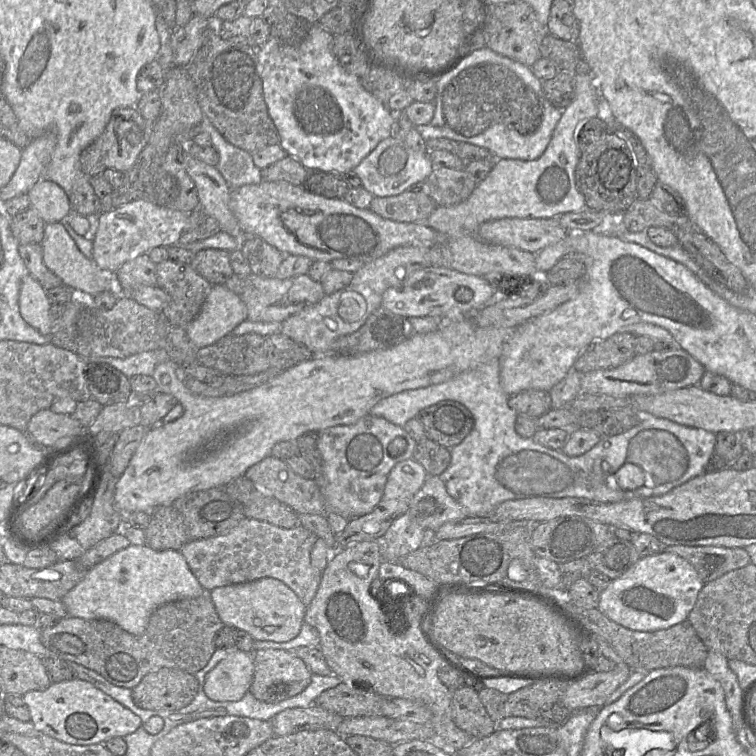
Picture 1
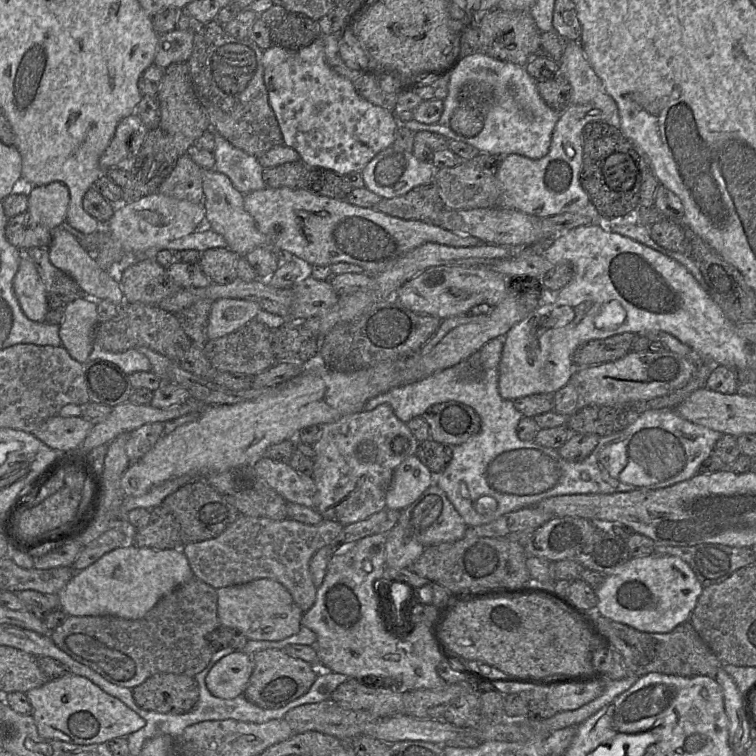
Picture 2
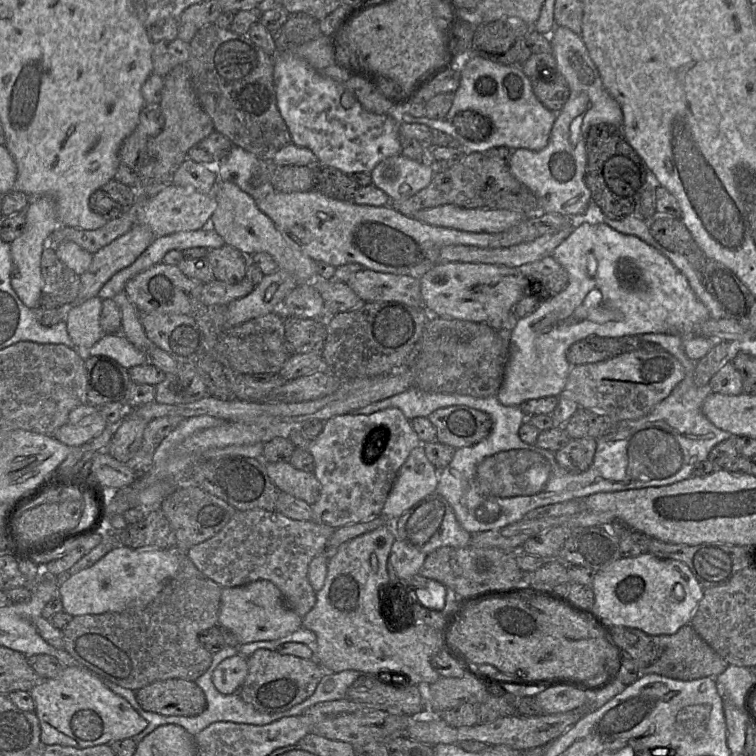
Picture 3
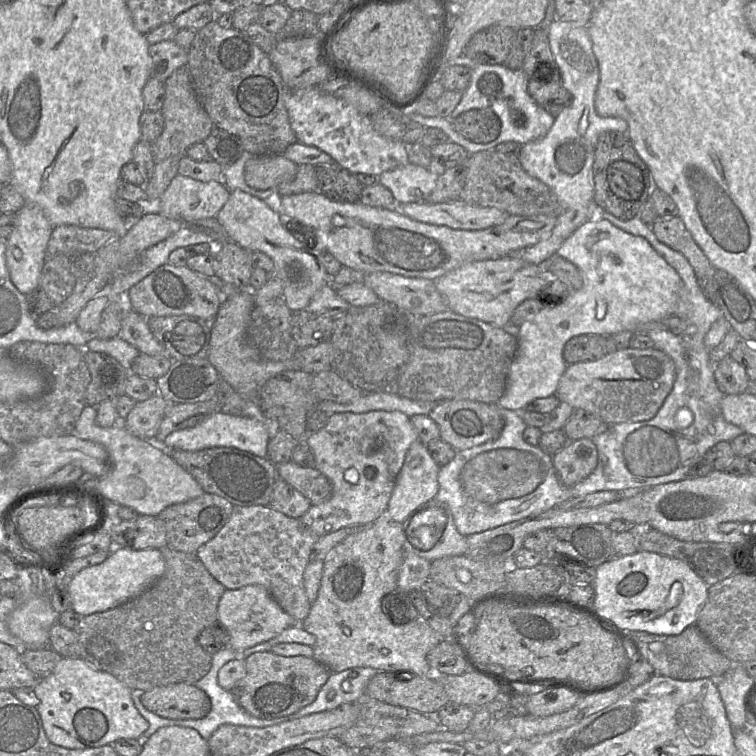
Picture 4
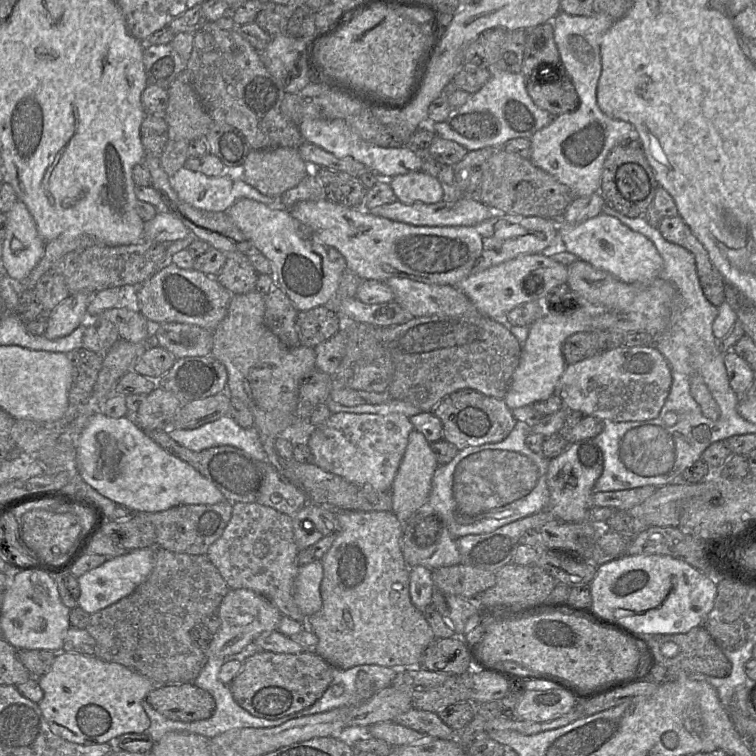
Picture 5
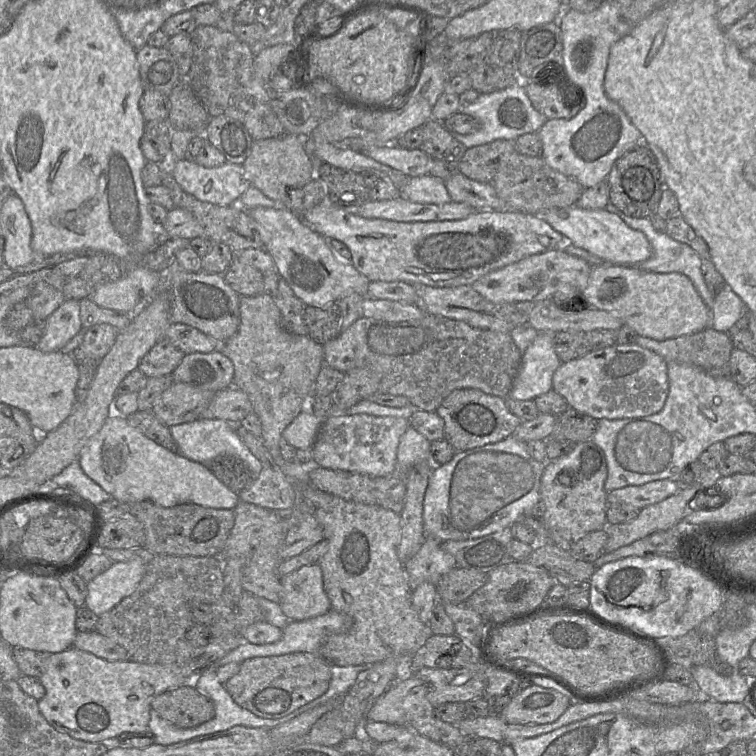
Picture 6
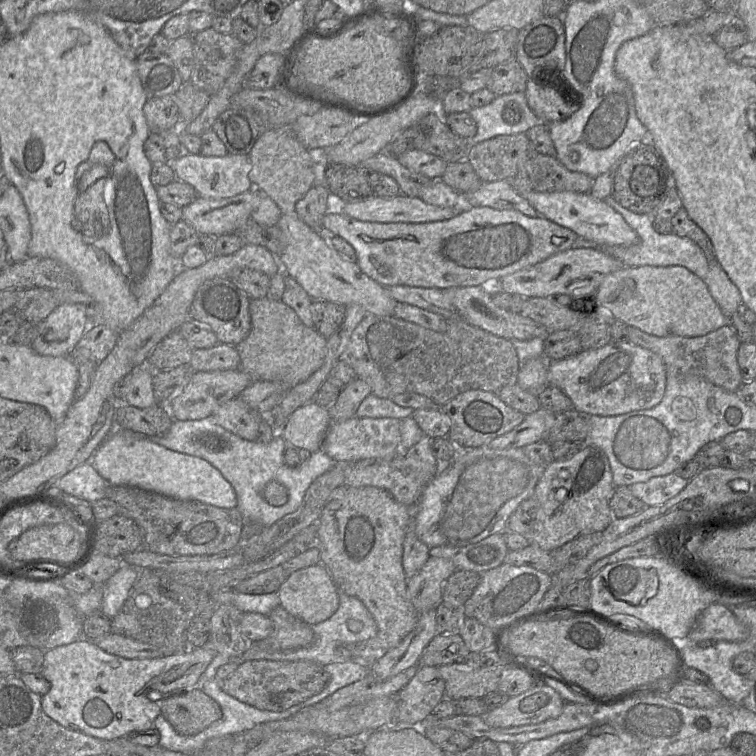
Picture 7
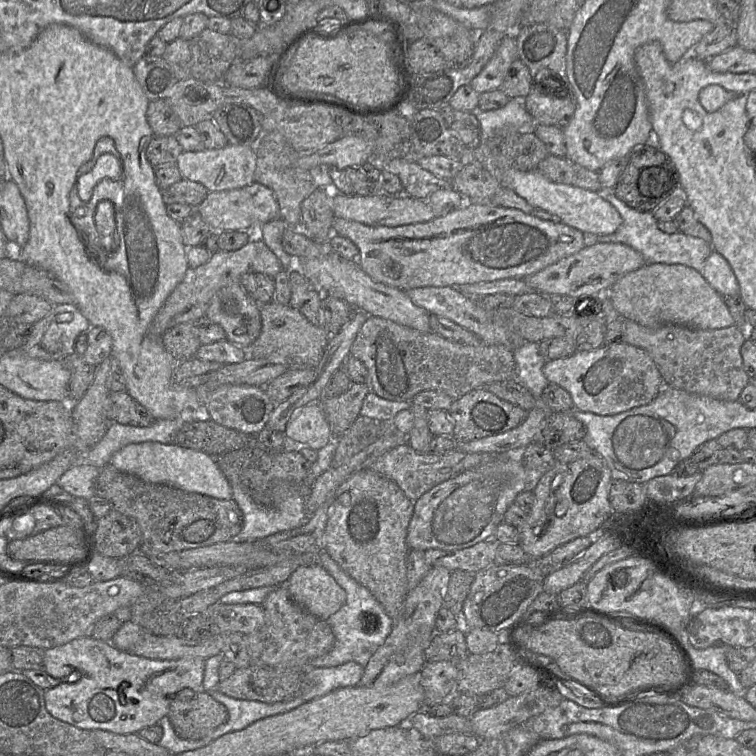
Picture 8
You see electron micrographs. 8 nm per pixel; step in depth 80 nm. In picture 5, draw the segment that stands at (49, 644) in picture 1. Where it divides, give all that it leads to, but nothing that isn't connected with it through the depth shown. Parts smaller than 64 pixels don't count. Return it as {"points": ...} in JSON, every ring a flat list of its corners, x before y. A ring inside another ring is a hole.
{"points":[[155,546,155,562,153,569,150,574,137,586,137,588,126,597,123,597,119,601,90,615,89,623,85,629,95,640,94,655,106,661,122,664,135,672,148,677,151,681,153,681,155,687,182,682,192,682,204,667,208,657,206,651,193,642,190,631,195,625,202,624,202,619,204,617,211,614,217,614,218,606,229,589,230,588,226,581,206,554,180,553]]}

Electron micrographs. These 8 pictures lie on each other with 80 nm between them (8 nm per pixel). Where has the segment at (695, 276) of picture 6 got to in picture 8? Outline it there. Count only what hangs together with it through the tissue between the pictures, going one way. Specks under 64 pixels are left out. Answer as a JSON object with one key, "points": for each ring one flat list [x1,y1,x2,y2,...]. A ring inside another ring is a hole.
{"points":[[614,188,601,189,597,194,614,206,622,218,622,224,610,235,589,235,589,244,622,243,638,251,642,255,645,264,680,264,693,268,702,274,705,261,712,251,711,244,701,238,689,236,680,231,673,234,662,232,657,227,658,220,653,213,639,212,630,208,615,196]]}

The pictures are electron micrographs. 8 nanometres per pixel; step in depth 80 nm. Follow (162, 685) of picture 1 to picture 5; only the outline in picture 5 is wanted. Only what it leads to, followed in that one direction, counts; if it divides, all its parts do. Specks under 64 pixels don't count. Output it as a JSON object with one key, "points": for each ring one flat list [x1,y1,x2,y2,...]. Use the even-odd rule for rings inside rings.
{"points":[[194,682,156,686,145,700,168,719,182,722,204,720,215,711,215,700]]}

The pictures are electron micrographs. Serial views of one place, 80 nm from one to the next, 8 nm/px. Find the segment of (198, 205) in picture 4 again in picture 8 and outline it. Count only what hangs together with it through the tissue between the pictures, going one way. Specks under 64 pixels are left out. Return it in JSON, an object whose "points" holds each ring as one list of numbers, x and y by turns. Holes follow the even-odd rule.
{"points":[[228,144,220,149,183,151,175,164,184,179,201,183,209,192,216,192,251,185,254,182,256,161,255,146]]}

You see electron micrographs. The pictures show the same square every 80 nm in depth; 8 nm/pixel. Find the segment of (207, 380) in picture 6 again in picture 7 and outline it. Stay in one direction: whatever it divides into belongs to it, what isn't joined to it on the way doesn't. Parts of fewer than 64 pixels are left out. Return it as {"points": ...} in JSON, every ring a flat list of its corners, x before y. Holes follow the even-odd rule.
{"points":[[218,343,211,348,194,350,188,364,195,373,235,370,240,366,240,356,235,346]]}

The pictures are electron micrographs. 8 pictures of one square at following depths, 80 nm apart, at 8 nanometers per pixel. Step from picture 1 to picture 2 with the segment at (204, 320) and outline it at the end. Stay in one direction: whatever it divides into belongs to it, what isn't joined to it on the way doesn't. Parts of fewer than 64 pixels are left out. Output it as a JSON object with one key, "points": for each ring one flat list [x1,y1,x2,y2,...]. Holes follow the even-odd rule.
{"points":[[223,298,213,301,207,325,207,339,228,335,252,320,261,310,258,303,244,299]]}

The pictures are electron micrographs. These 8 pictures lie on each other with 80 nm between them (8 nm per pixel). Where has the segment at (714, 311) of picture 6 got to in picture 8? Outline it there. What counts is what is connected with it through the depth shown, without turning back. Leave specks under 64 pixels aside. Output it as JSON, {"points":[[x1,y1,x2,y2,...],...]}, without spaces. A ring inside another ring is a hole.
{"points":[[712,250,705,261,702,276,722,297,739,295,740,289,727,260]]}

